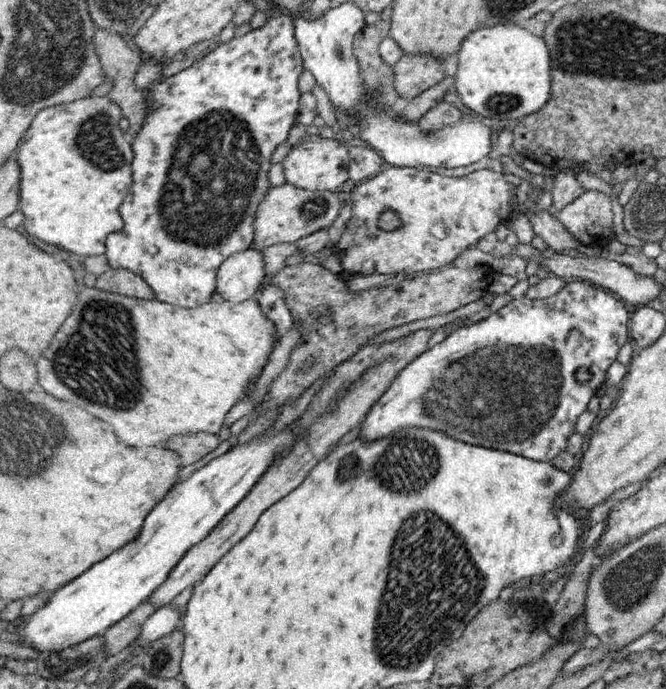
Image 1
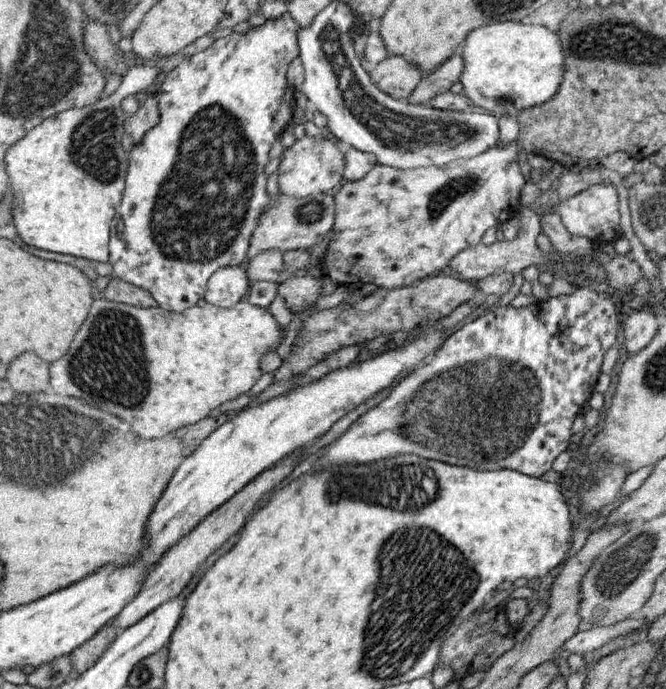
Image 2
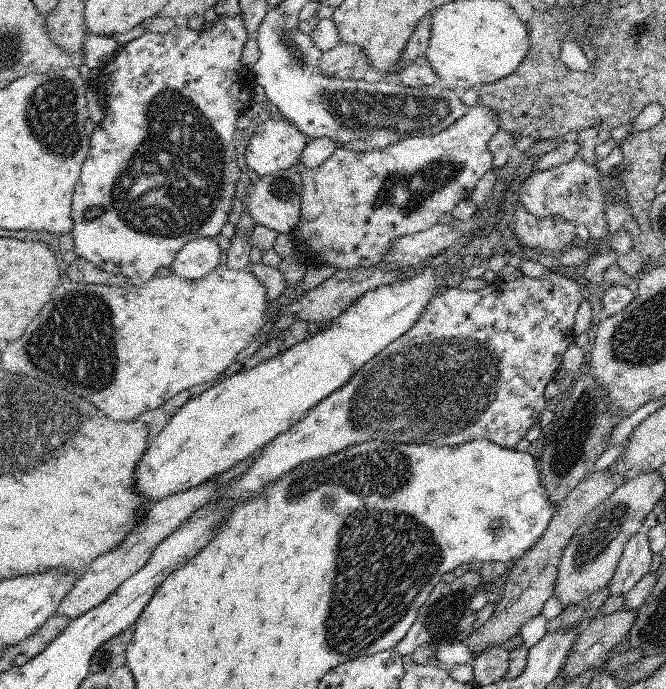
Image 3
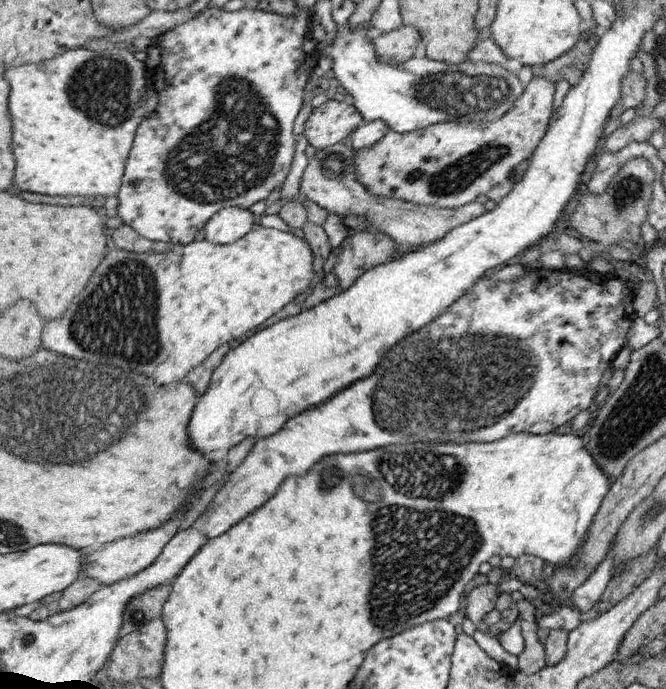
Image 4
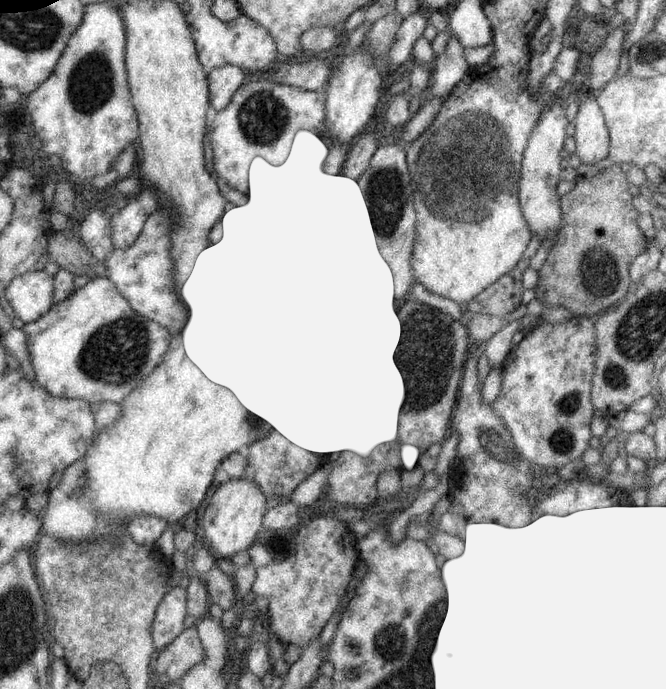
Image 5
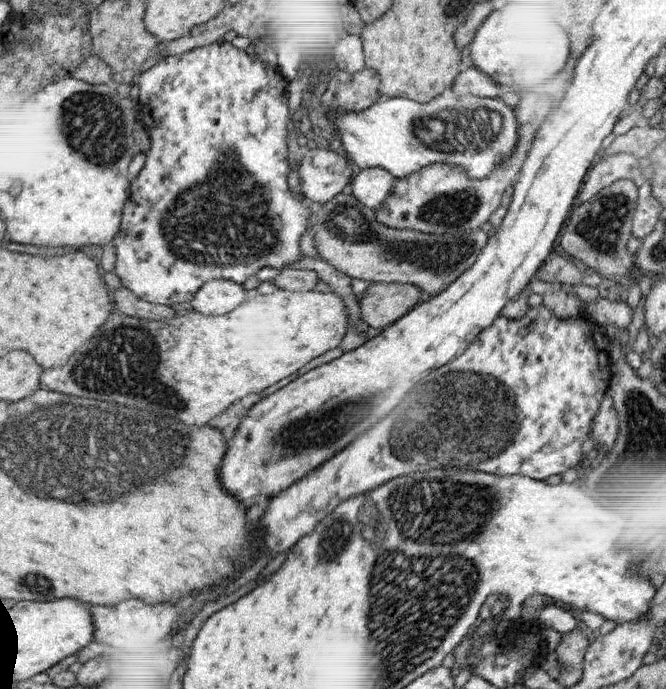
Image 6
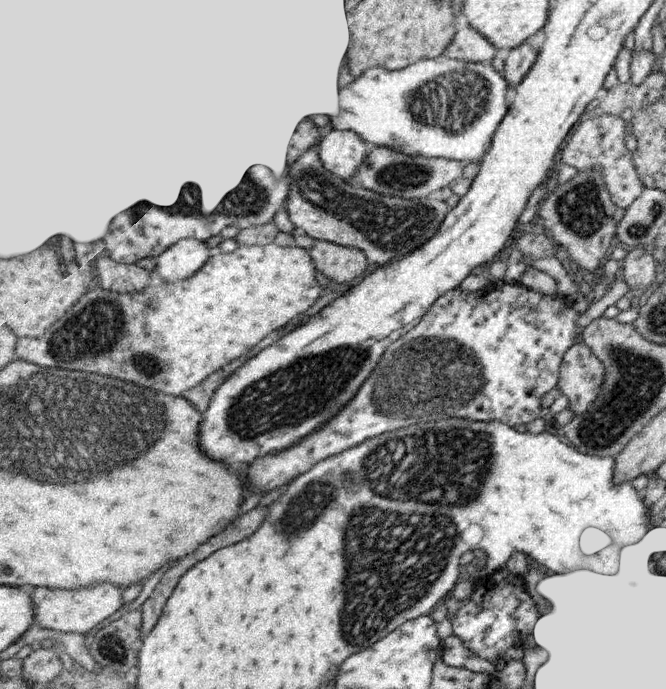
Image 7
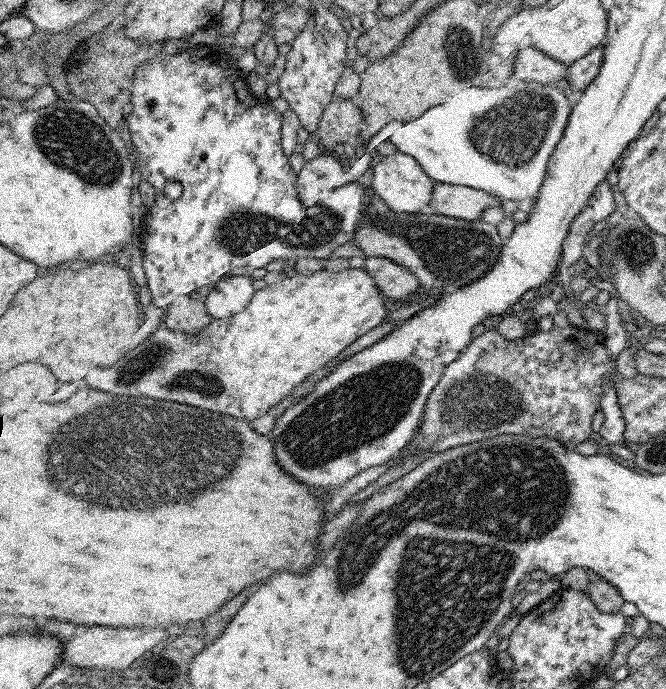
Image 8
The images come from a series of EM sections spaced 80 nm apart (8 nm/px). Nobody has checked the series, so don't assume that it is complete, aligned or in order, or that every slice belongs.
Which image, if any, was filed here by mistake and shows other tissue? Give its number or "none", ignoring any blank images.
5

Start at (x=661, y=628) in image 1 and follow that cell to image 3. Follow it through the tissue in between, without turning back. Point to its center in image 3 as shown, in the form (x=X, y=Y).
(x=636, y=561)

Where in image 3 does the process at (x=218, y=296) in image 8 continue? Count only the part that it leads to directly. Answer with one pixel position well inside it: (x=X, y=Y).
(x=199, y=258)

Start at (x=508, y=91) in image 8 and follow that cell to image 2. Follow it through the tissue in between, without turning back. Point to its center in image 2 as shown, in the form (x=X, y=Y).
(x=406, y=136)

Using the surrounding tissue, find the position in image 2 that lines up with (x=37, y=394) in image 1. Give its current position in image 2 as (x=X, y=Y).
(x=48, y=394)

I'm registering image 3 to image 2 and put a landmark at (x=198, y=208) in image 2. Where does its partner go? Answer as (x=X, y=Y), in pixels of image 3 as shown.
(x=171, y=177)

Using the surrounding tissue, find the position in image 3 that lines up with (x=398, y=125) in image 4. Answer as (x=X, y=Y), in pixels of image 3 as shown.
(x=345, y=148)

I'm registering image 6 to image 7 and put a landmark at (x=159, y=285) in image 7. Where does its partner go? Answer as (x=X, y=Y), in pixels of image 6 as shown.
(x=185, y=323)

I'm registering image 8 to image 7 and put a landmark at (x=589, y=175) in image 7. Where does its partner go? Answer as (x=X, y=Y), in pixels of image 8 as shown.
(x=641, y=205)

